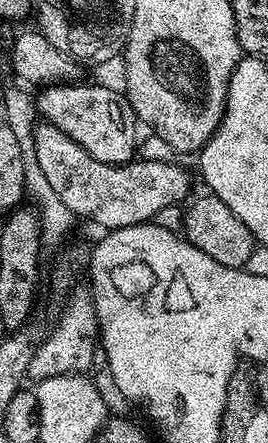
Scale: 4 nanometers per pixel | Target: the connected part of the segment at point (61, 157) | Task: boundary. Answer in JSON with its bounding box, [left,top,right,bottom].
[34,121,190,229]

